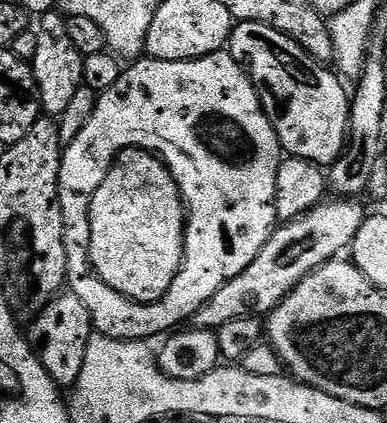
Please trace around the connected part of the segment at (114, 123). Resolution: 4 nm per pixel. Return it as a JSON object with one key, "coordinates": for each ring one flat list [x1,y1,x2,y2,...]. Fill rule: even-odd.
{"coordinates":[[230,52,210,53,192,61,139,59,128,65,131,66,128,69,126,66,120,72,117,83,113,83,113,87,109,87,109,91,98,94,93,115,89,115,89,123,85,123,85,127,81,127,81,135,77,135,77,139,73,139,73,143,66,145,63,150,61,171,59,172,59,206,61,207,61,219,63,220,65,267,67,268,66,284,69,286,70,292,75,293,77,299,81,299,81,303,85,303,94,332,100,337,112,337,118,341,146,342,147,337,155,337,158,333,163,333,162,335,170,334,172,331,178,330,184,323,190,322,198,309,206,301,213,299,213,295,217,295,217,291,221,291,221,287,225,287,225,283,229,283,229,279,241,275,241,271,245,271,245,267,249,267,249,263,253,263,253,259,257,259,261,247,265,247,265,243,277,228,275,188,277,187,277,171,279,170,280,160,284,156,284,151,279,145,277,131,273,131,273,123,269,123,269,119,261,107,255,84,247,76,246,69,231,58],[123,149,145,149,147,152,155,154,156,157,160,157,166,163,167,170,173,175,173,179,183,196,185,206,183,265,179,268,179,274,173,279,173,287,169,287,169,291,160,301,154,301,148,305,143,305,139,301,131,301,128,297,123,297,117,291,113,291,113,287,109,287,94,273,89,259,89,211,91,210,91,200,97,191,97,187,101,187,101,179,105,179,105,175,111,170,111,165,115,162,115,156]]}

